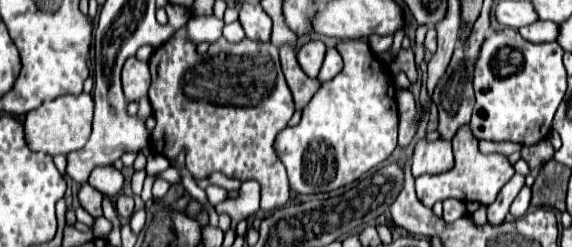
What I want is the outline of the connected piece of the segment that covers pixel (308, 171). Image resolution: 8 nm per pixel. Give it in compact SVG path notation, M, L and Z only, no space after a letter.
M339 41L335 49L341 51L343 57L341 73L319 85L313 99L301 111L299 125L283 129L275 143L275 149L287 169L289 185L297 193L329 193L333 189L345 187L357 181L369 169L389 159L397 147L399 117L391 69L371 51L367 41Z

